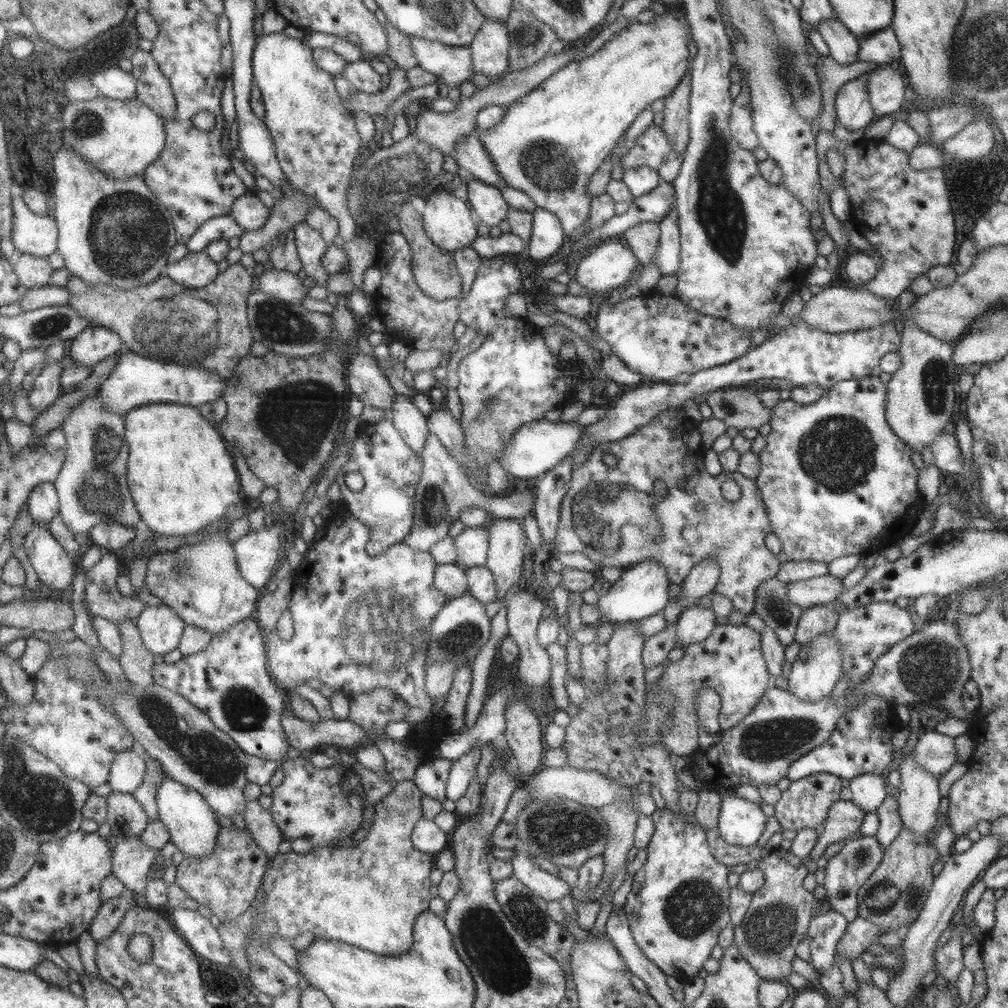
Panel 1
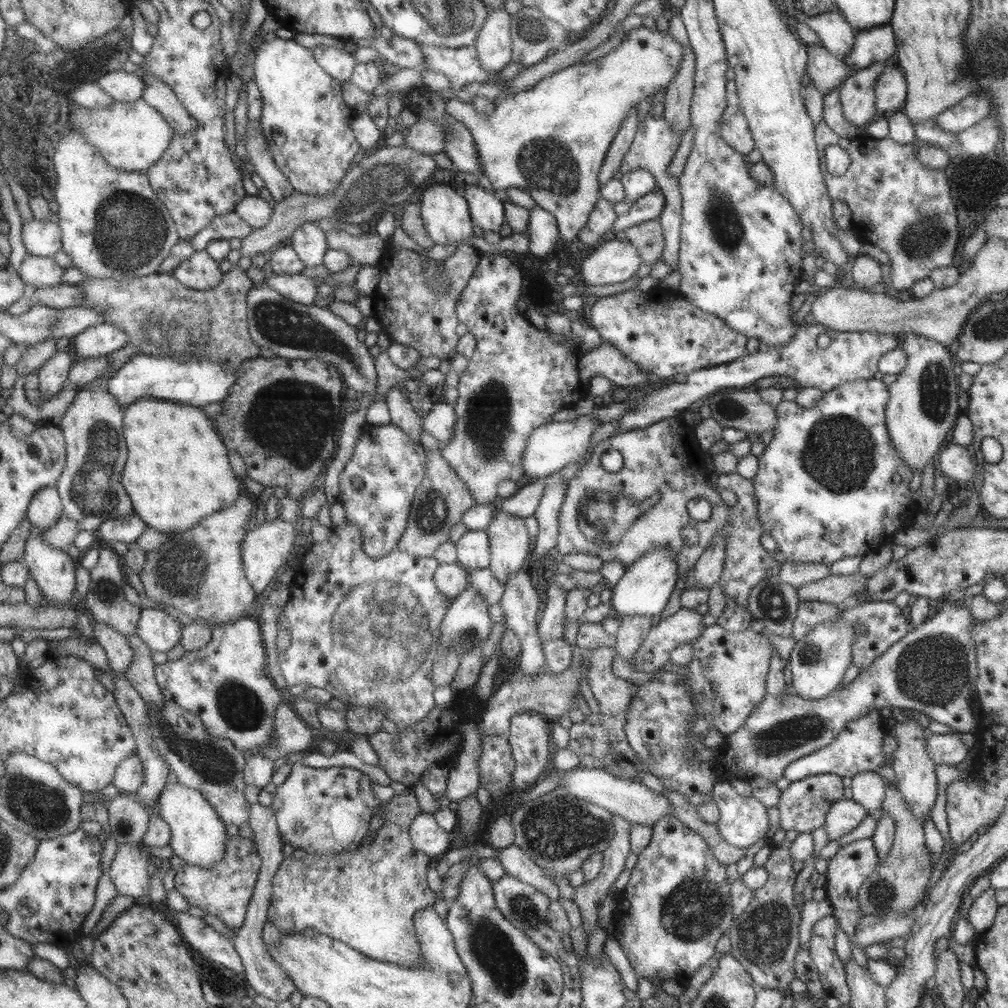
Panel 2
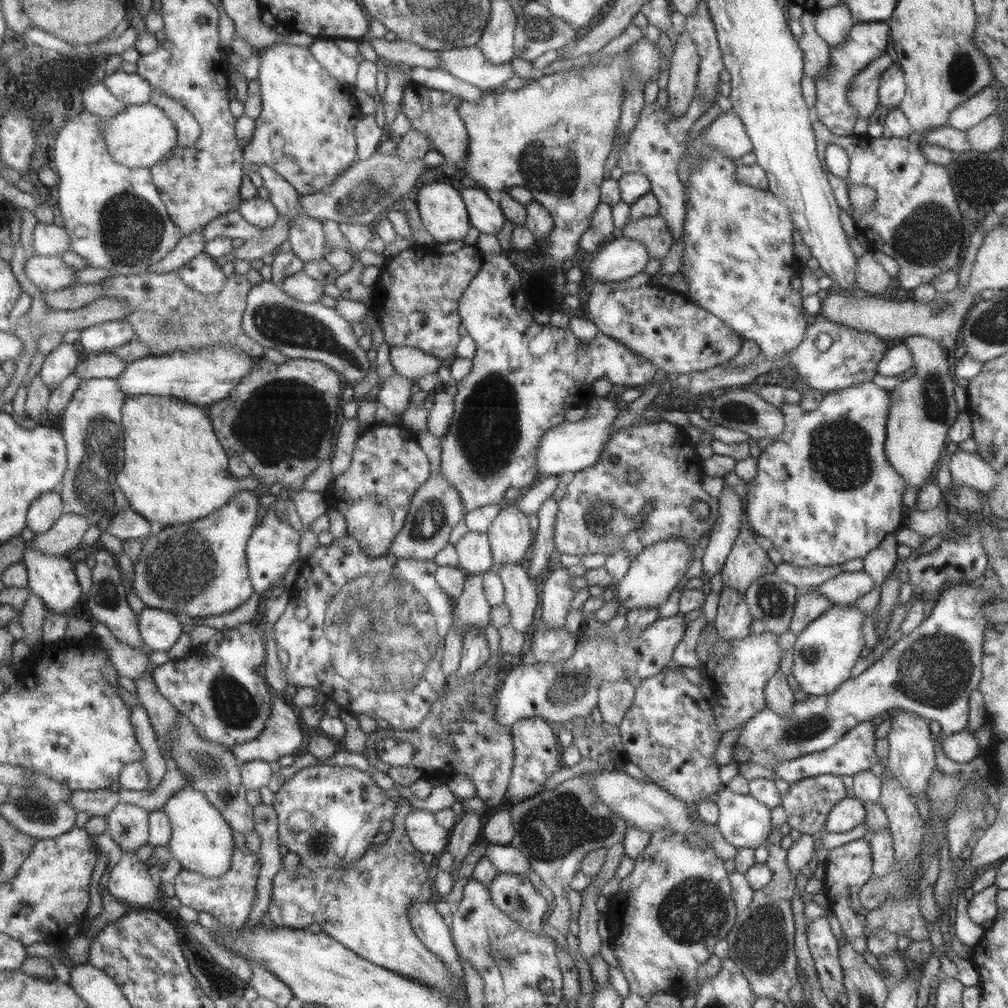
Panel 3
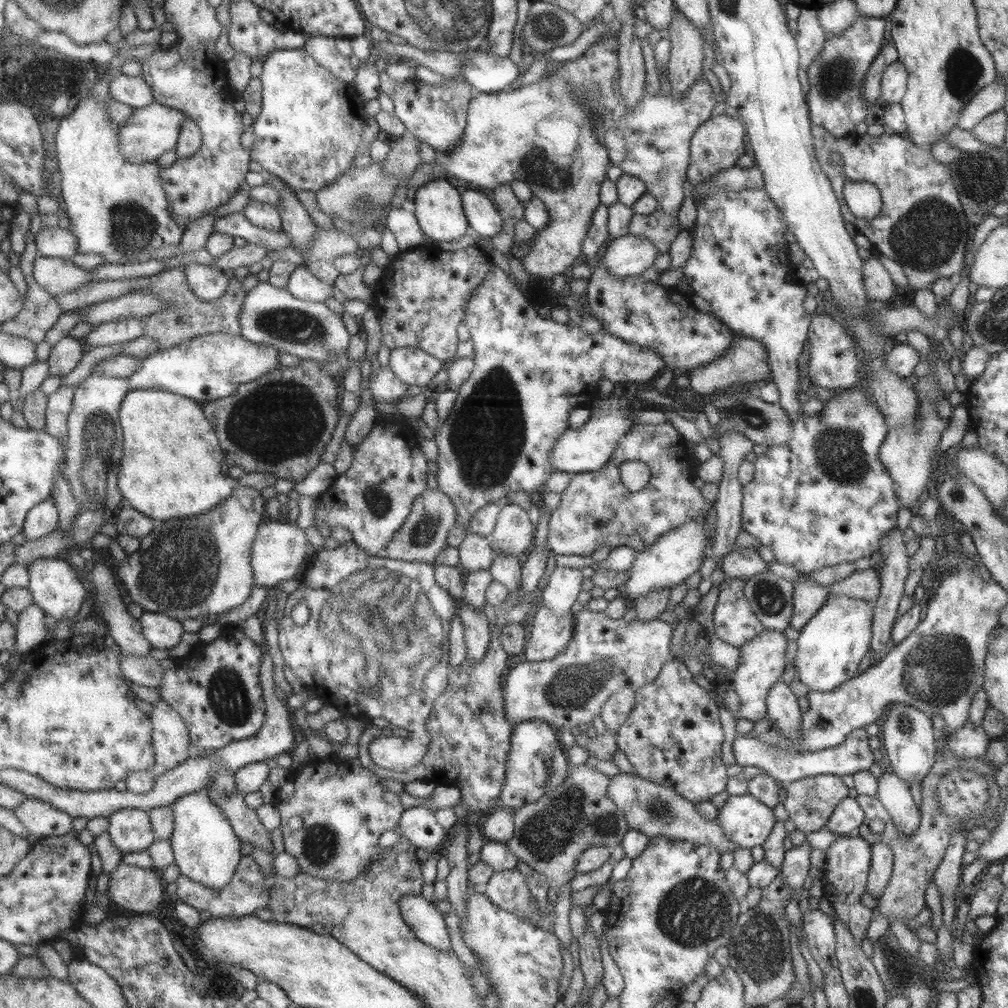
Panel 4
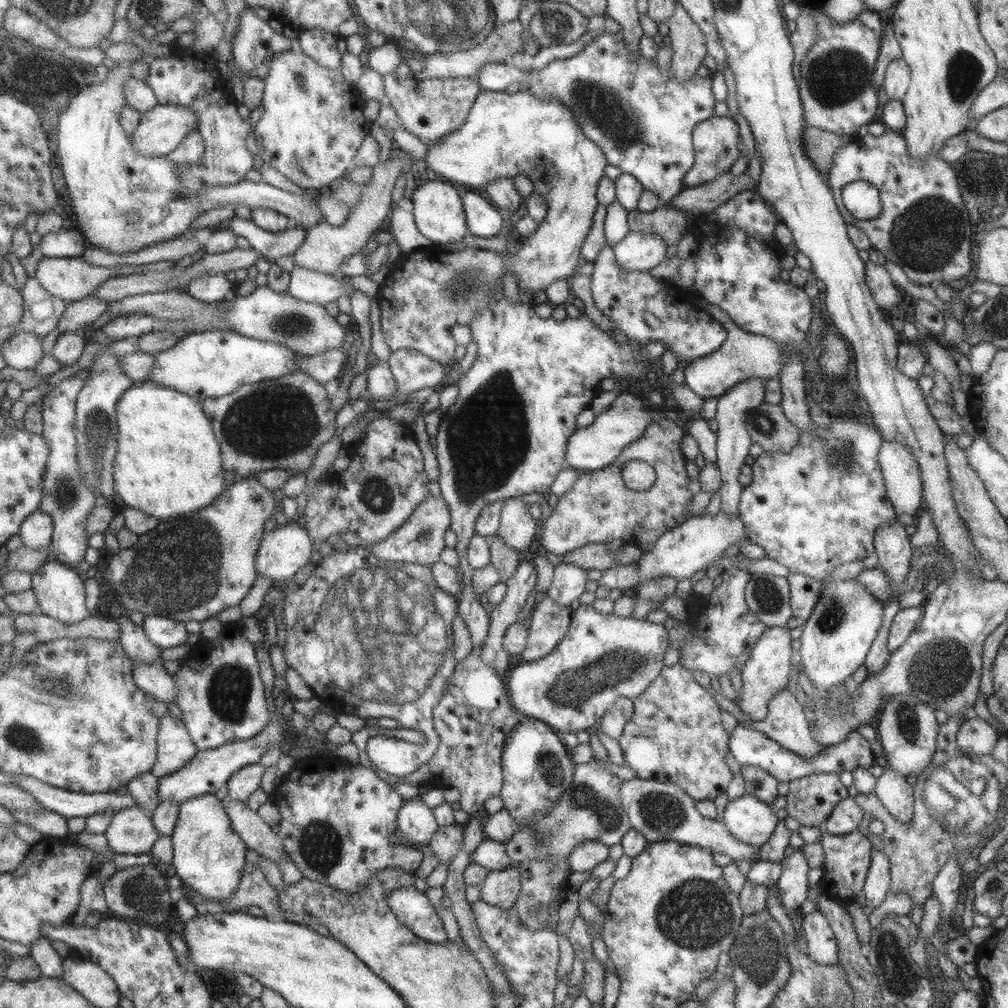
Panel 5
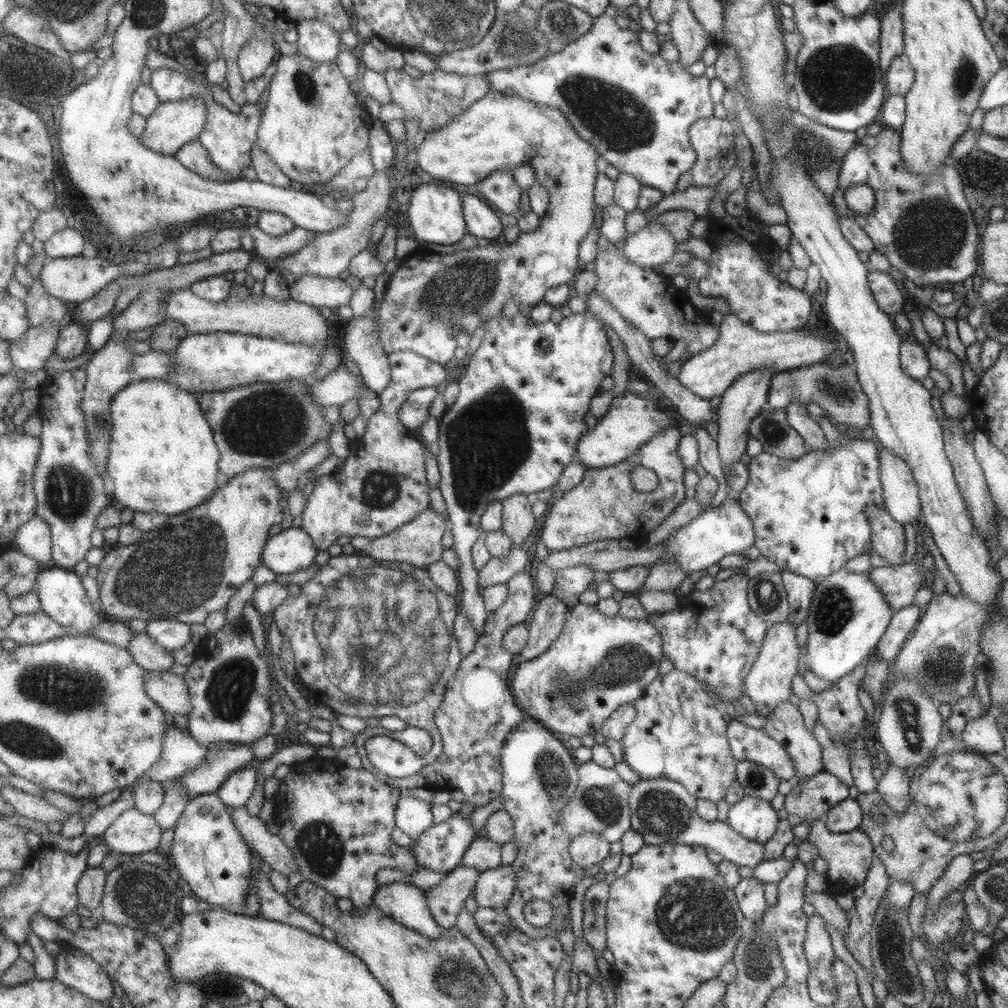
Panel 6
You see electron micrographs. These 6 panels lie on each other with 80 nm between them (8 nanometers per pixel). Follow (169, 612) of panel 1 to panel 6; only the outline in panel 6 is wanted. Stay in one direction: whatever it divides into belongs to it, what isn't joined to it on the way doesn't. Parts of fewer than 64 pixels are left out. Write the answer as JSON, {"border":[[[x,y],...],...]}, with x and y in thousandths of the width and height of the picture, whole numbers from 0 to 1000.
{"border":[[[148,615],[146,617],[146,629],[155,635],[160,641],[166,645],[180,645],[186,637],[188,637],[188,620],[177,615]]]}

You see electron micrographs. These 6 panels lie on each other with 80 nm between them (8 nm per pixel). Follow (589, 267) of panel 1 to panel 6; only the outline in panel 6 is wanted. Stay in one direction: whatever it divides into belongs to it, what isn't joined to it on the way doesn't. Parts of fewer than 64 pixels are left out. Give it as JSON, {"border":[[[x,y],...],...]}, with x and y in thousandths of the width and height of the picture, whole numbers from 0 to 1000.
{"border":[[[642,221],[619,237],[617,253],[626,262],[640,266],[654,265],[668,256],[672,240],[654,221]]]}

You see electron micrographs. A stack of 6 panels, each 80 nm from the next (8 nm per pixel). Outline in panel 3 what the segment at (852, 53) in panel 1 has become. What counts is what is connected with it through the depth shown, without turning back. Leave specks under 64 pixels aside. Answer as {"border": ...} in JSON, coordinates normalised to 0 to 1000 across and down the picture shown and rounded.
{"border":[[[836,3],[814,9],[808,15],[809,30],[818,40],[822,48],[836,44],[842,36],[847,20]]]}

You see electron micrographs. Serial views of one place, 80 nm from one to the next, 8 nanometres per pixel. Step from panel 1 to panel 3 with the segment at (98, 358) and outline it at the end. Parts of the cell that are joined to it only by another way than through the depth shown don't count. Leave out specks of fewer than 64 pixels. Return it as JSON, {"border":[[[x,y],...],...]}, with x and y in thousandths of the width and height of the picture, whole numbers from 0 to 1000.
{"border":[[[106,318],[80,328],[79,339],[83,349],[92,352],[113,349],[114,345],[122,343],[135,335],[131,321],[124,318]]]}

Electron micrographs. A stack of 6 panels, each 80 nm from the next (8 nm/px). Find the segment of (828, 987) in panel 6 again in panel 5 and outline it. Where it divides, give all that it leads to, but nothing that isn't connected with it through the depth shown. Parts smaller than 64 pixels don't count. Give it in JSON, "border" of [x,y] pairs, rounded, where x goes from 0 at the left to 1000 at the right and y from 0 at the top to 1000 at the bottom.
{"border":[[[812,904],[797,909],[797,926],[801,938],[801,949],[808,955],[823,961],[830,956],[830,935],[818,910]]]}

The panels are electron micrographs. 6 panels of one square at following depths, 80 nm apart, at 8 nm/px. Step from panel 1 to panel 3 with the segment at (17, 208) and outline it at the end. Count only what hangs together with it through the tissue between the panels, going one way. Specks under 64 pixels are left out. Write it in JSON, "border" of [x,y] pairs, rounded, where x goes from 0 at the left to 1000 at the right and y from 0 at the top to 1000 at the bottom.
{"border":[[[39,219],[34,243],[41,254],[62,254],[71,248],[71,236],[64,225]]]}

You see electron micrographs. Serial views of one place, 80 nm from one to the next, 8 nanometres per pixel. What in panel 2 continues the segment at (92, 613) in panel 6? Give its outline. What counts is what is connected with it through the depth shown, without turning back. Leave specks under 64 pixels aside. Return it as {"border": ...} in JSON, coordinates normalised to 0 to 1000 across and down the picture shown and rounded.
{"border":[[[41,527],[28,535],[23,558],[30,563],[30,569],[41,582],[43,589],[52,599],[71,600],[76,593],[77,575],[75,572],[78,559],[64,546],[53,545],[43,534]]]}

